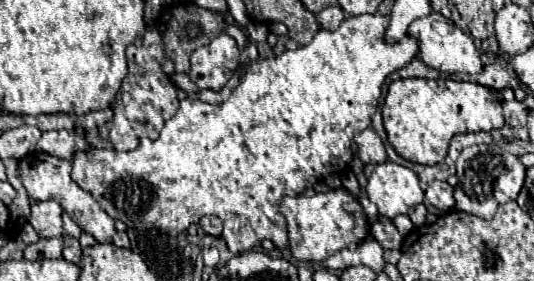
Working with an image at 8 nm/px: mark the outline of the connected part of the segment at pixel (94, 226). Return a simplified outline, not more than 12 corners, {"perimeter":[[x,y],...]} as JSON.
{"perimeter":[[34,153],[18,163],[32,199],[58,201],[98,243],[112,217],[70,176],[70,161]]}

